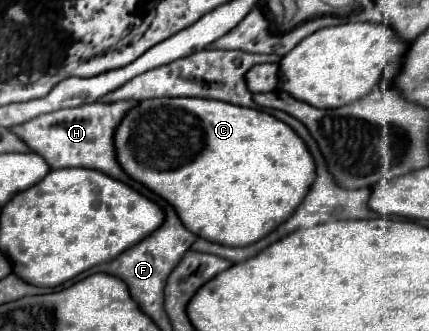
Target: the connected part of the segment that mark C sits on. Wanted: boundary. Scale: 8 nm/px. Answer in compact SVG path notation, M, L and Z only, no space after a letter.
M164 97L142 101L122 119L114 135L114 145L118 163L134 181L140 181L174 205L184 225L194 235L220 245L244 247L260 241L304 201L304 193L308 185L312 185L312 155L284 121L260 109L214 99Z

